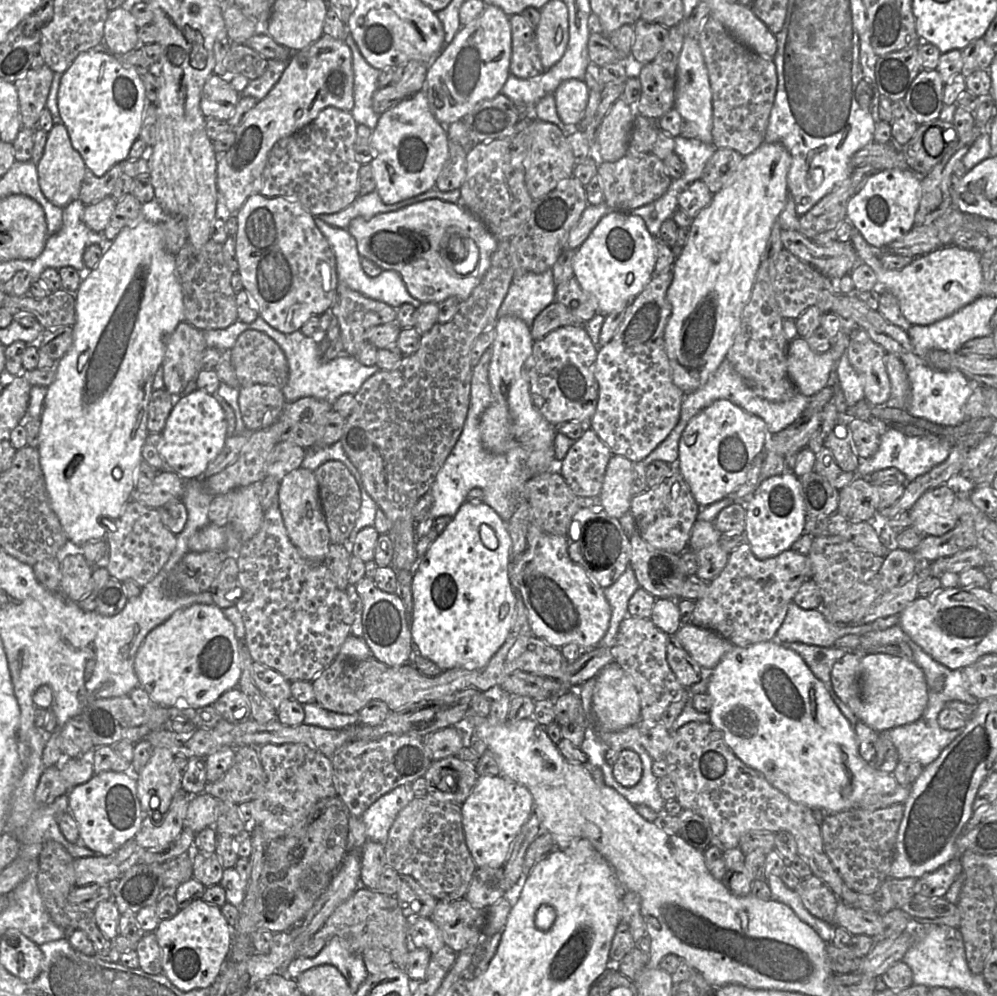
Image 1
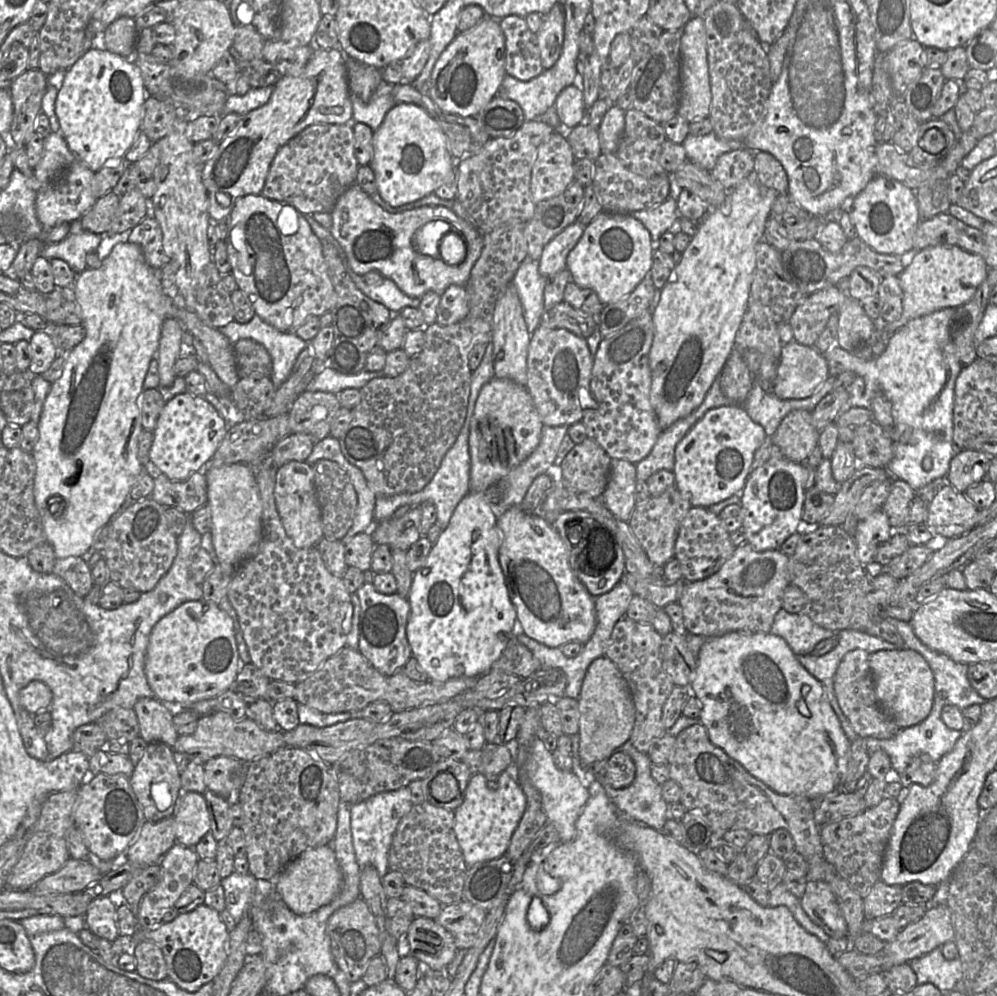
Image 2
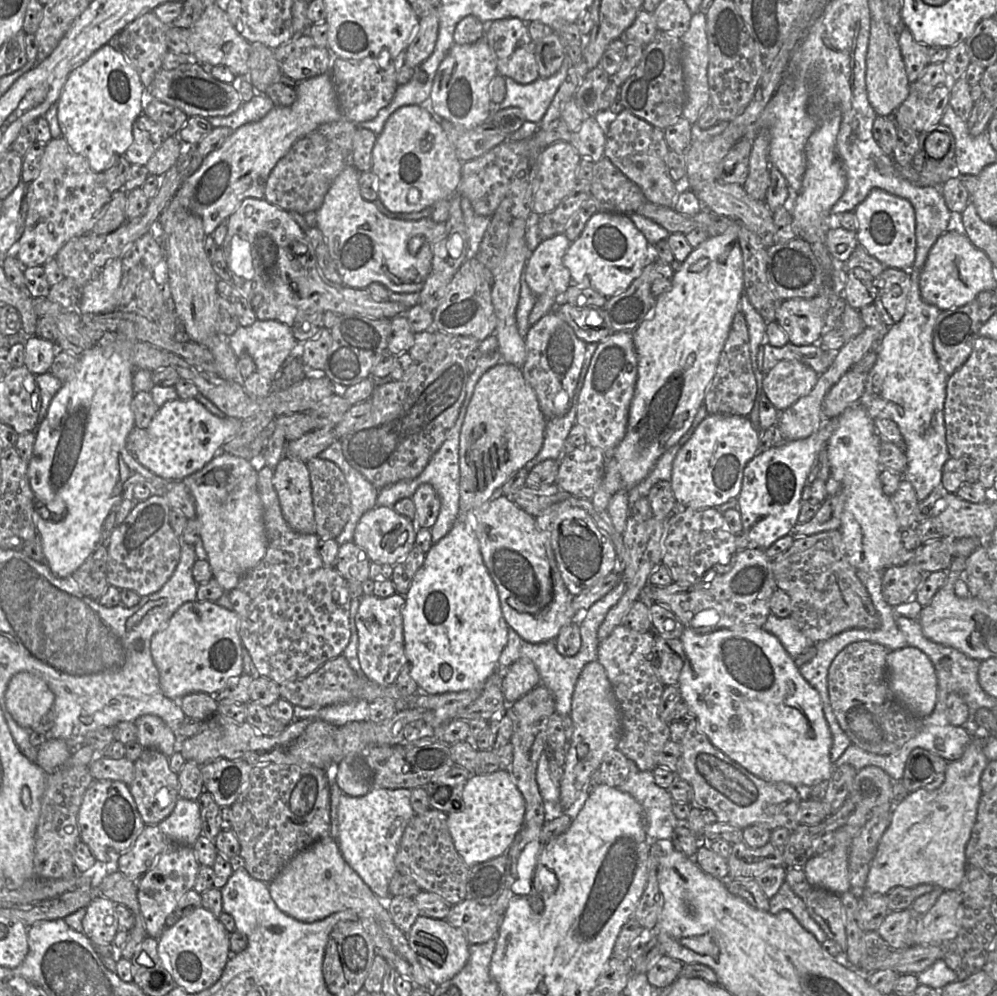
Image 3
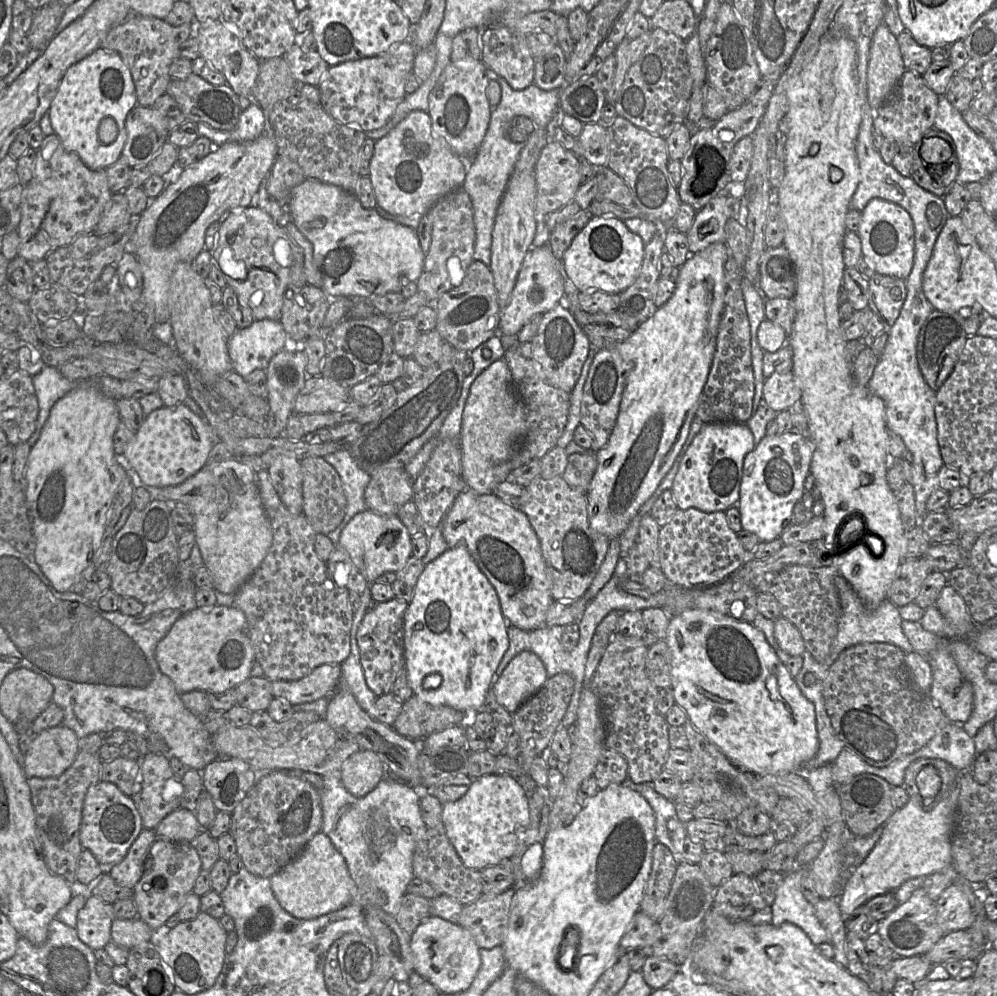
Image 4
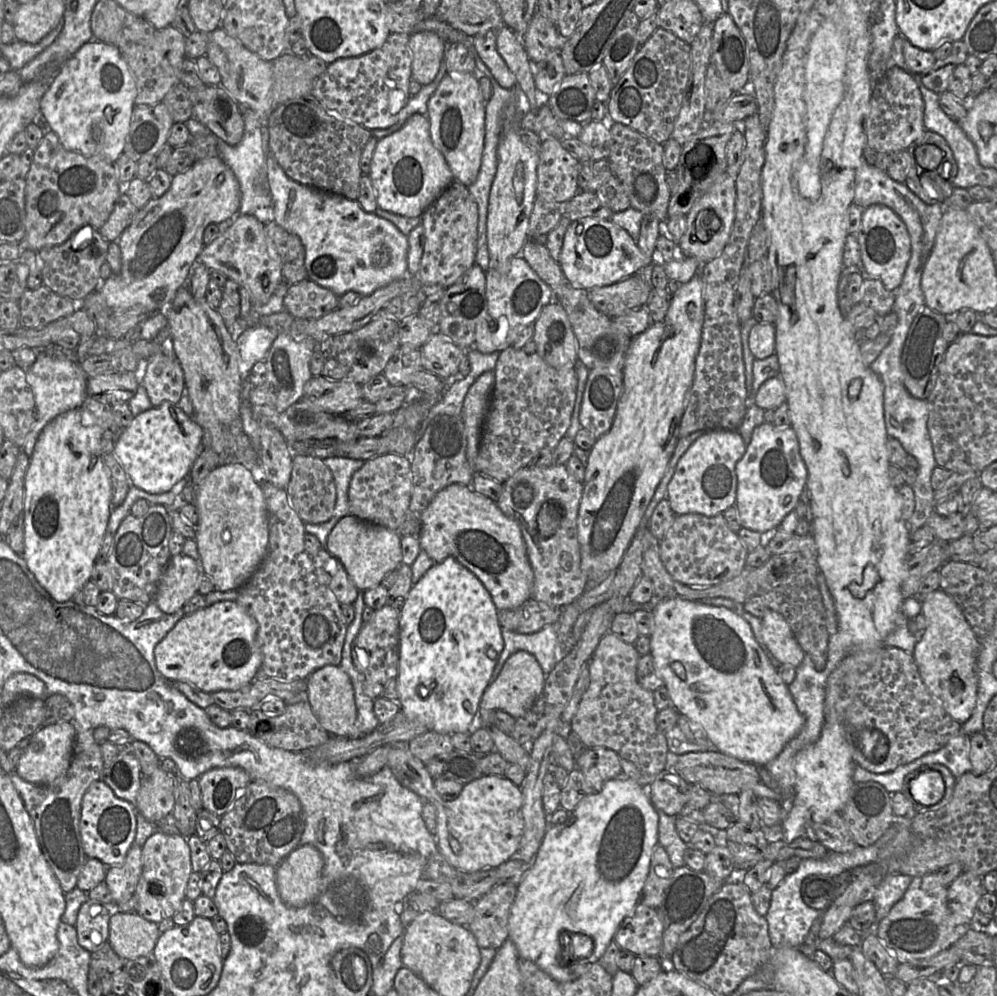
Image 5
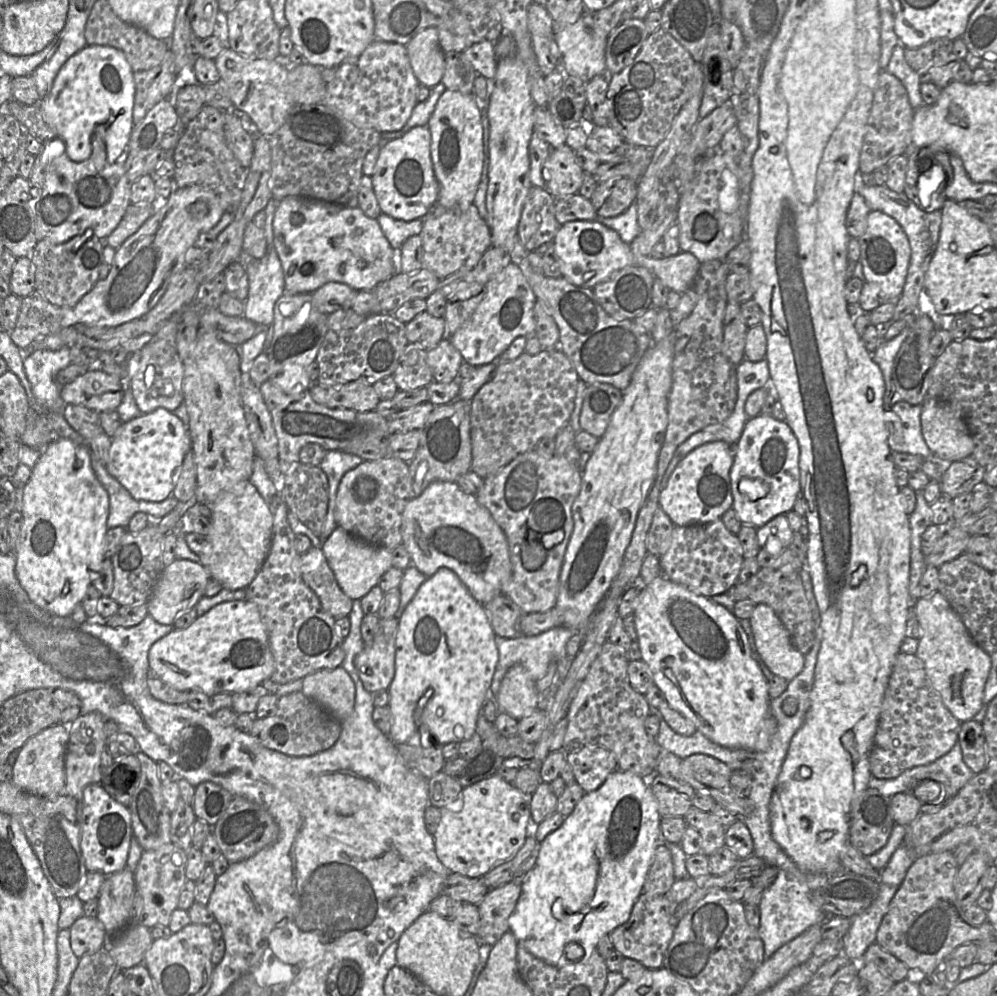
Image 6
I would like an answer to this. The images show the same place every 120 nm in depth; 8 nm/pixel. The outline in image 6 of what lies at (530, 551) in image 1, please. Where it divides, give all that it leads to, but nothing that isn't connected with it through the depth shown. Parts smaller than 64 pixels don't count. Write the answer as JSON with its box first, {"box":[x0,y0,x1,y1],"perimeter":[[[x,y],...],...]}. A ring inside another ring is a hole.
{"box":[402,482,512,605],"perimeter":[[[433,482],[419,497],[409,501],[403,512],[402,544],[410,554],[411,564],[425,576],[431,577],[441,567],[446,567],[457,574],[471,595],[483,605],[503,595],[503,586],[512,577],[509,545],[504,531],[476,496],[465,493],[456,482]]]}

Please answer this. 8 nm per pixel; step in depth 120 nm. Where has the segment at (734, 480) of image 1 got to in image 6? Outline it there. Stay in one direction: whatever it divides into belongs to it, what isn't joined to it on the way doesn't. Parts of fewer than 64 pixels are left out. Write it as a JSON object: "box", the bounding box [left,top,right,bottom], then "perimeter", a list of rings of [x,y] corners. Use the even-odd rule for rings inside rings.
{"box":[659,441,734,526],"perimeter":[[[724,441],[705,443],[688,453],[676,466],[659,494],[659,507],[675,526],[707,524],[732,508],[730,469],[734,447]]]}

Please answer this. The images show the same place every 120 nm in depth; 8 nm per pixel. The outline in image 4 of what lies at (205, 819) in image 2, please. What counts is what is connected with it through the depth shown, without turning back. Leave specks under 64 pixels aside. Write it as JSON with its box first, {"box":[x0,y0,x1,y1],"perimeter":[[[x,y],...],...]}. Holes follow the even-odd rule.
{"box":[154,807,200,842],"perimeter":[[[178,807],[166,817],[154,829],[157,837],[176,842],[192,842],[200,831],[195,812]]]}

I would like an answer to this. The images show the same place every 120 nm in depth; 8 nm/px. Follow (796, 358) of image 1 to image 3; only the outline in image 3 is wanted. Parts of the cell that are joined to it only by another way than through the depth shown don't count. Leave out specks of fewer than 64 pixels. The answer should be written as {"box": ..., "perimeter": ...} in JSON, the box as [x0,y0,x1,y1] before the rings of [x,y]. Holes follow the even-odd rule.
{"box":[763,360,819,412],"perimeter":[[[781,360],[763,379],[763,390],[773,406],[783,412],[815,387],[819,374],[797,360]]]}

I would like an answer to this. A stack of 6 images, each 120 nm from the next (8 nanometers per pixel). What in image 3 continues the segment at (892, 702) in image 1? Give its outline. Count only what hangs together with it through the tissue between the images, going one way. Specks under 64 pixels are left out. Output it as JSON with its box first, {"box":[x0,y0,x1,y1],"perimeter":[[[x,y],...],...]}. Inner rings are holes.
{"box":[887,646,937,717],"perimeter":[[[906,646],[890,651],[887,655],[887,683],[892,696],[911,714],[928,717],[934,710],[937,699],[937,677],[928,656],[915,647]]]}

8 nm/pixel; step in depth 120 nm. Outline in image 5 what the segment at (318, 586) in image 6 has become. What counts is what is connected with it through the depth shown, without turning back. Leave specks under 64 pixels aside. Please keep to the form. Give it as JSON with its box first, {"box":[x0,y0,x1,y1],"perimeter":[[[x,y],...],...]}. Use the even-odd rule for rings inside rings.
{"box":[312,548,359,605],"perimeter":[[[324,548],[312,558],[319,581],[334,593],[341,605],[354,604],[359,589],[342,562]]]}

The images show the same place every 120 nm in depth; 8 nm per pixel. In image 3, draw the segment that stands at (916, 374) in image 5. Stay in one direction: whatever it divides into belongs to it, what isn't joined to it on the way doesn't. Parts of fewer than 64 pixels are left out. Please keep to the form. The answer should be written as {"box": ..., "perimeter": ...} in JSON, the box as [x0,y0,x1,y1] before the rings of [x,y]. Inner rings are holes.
{"box":[933,298,981,376],"perimeter":[[[976,298],[964,306],[940,312],[933,328],[933,347],[948,376],[969,358],[981,326]]]}

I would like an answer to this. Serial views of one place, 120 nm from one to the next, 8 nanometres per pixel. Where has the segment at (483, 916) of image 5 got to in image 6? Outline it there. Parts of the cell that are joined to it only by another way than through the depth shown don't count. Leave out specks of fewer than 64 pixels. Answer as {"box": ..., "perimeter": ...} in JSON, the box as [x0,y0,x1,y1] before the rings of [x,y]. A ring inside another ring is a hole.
{"box":[475,881,521,946],"perimeter":[[[512,881],[490,889],[477,905],[480,928],[475,936],[480,943],[493,946],[509,930],[508,919],[521,894],[521,885]]]}

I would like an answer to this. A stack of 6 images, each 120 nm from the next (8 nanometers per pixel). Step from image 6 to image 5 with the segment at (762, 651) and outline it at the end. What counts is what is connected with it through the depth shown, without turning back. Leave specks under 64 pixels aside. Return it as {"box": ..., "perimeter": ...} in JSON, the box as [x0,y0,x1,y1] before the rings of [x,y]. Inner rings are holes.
{"box":[761,609,805,667],"perimeter":[[[767,609],[761,618],[761,624],[761,635],[771,654],[780,663],[797,667],[802,662],[805,652],[785,618],[780,613]]]}

